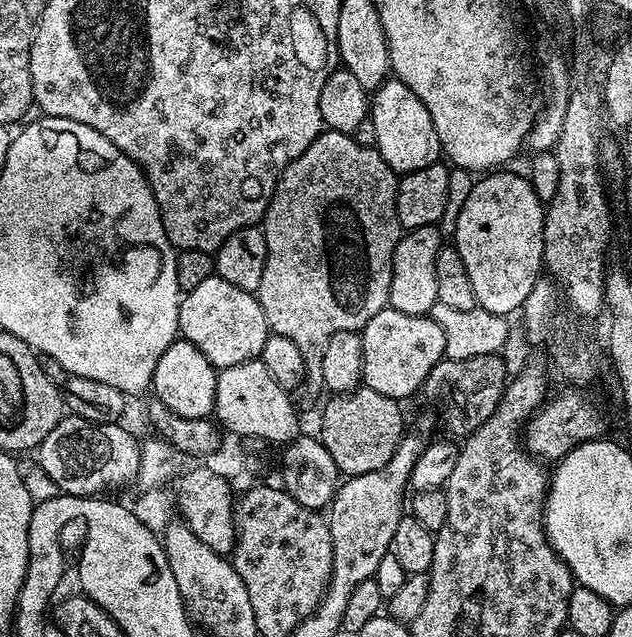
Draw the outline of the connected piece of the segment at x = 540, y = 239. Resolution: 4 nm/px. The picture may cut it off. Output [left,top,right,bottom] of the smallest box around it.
[455,171,546,315]

